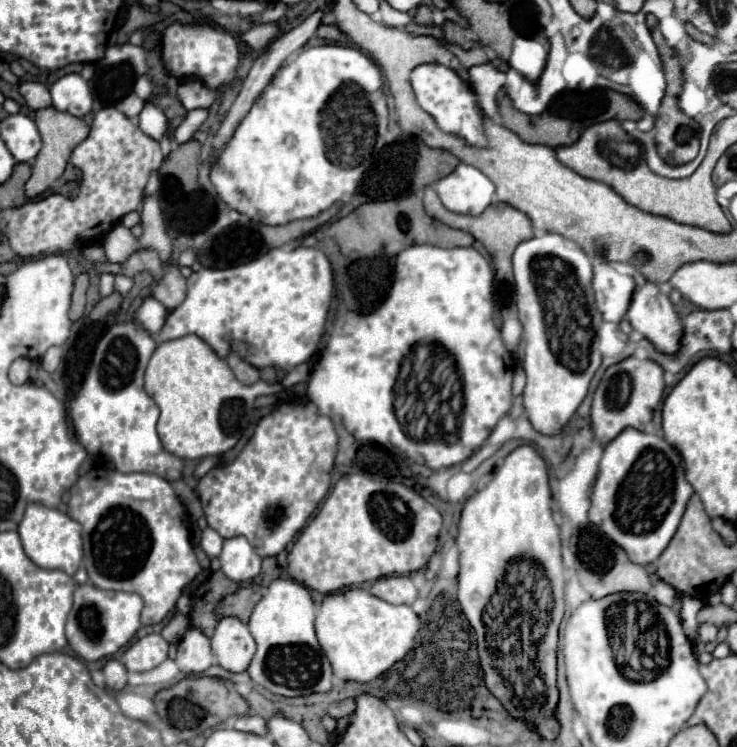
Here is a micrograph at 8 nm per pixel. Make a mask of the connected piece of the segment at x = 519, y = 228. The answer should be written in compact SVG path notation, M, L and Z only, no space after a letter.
M426 187L426 189L424 189L424 209L426 209L426 213L428 213L430 217L446 223L448 227L462 229L462 231L470 233L476 241L480 241L480 243L486 247L486 251L490 253L490 257L492 257L492 263L494 263L494 269L496 269L496 279L498 279L498 281L512 281L512 253L514 253L514 249L518 247L518 243L528 241L528 239L534 237L532 221L528 219L526 213L514 209L514 207L508 205L508 203L496 203L496 207L490 205L490 207L488 207L482 215L478 215L478 217L458 215L458 213L448 211L448 209L442 205L442 201L438 199L434 187Z

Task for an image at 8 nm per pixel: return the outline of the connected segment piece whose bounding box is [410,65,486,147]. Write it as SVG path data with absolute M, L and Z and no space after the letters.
M420 65L412 73L412 89L416 93L416 99L424 111L428 111L438 127L446 133L454 133L462 139L466 139L470 145L486 145L486 139L482 135L482 121L478 117L478 97L476 93L464 85L464 81L448 67L442 65Z

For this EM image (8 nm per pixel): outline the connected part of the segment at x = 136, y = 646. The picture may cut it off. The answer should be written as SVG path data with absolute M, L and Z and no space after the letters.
M150 633L132 643L122 655L122 663L128 671L150 671L168 657L168 643L162 635Z

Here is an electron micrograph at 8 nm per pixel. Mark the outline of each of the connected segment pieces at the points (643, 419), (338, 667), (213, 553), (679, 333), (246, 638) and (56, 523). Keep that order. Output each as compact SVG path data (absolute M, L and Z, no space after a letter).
M628 357L612 367L606 369L598 389L594 391L590 419L592 419L592 433L598 443L606 445L614 435L618 435L626 427L642 427L652 421L652 413L662 401L664 395L664 371L658 363L650 359Z
M348 589L328 595L316 615L316 635L334 675L344 681L372 681L388 671L414 647L420 619L410 605L392 605L366 589Z
M210 527L204 529L200 547L206 551L208 557L218 557L220 551L222 551L222 543L224 543L224 539L222 539L214 529L210 529Z
M648 281L648 283L636 287L634 303L630 305L630 311L626 313L626 319L630 321L632 329L638 331L644 339L648 339L660 353L676 355L680 351L682 337L684 337L684 323L682 323L682 317L676 313L672 301L666 295L662 295L658 285Z
M226 617L218 623L212 635L212 653L220 667L232 673L242 673L256 653L256 641L240 619Z
M38 503L26 507L24 519L20 521L18 535L22 539L26 555L42 569L60 569L68 575L74 575L82 561L82 527L72 521L66 513L56 509L46 509Z

